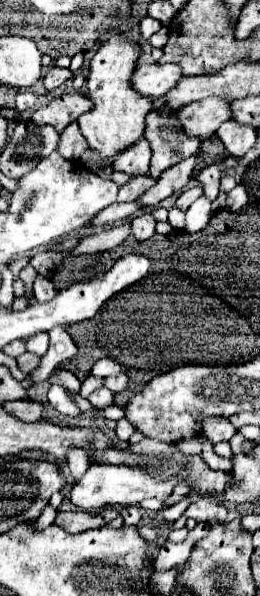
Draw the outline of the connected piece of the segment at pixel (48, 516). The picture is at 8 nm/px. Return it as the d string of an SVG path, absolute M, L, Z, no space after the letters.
M46 505L44 511L42 511L42 515L34 521L36 523L36 529L46 529L54 521L54 515L56 515L56 511L50 505Z

